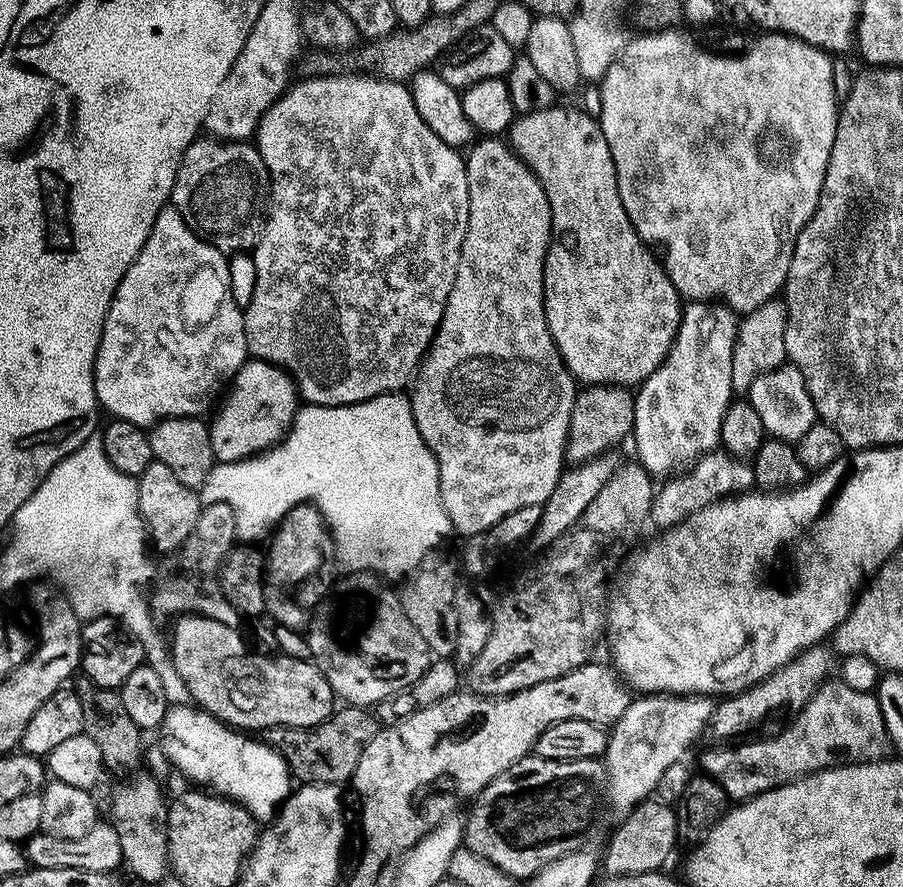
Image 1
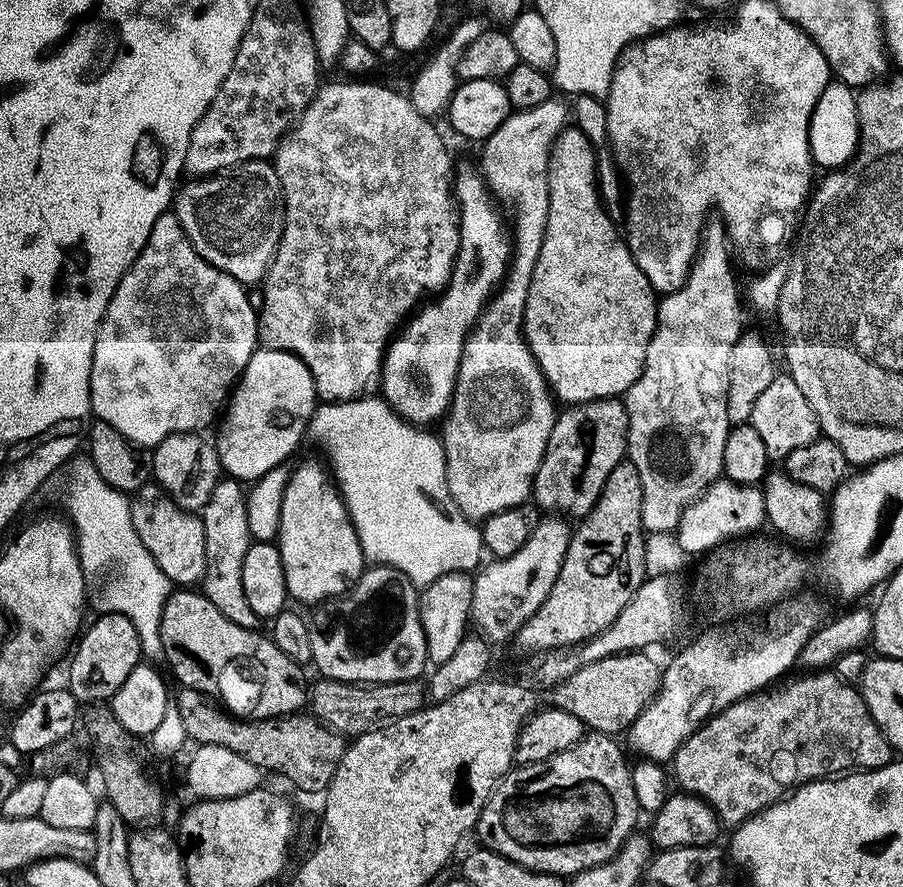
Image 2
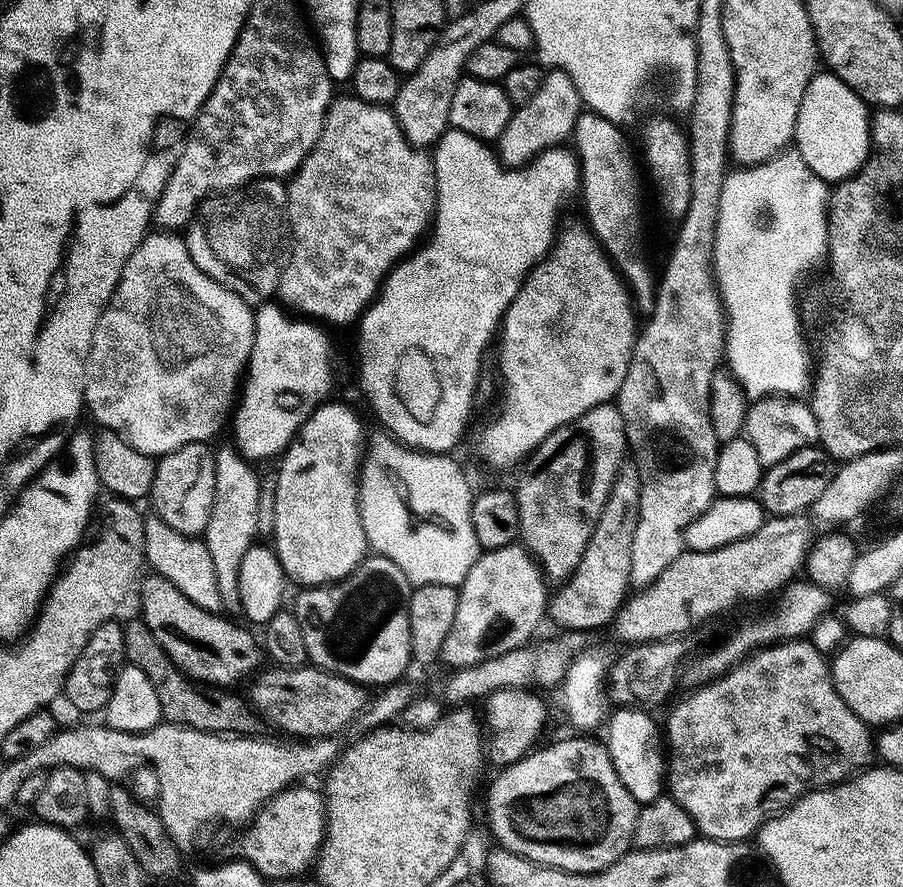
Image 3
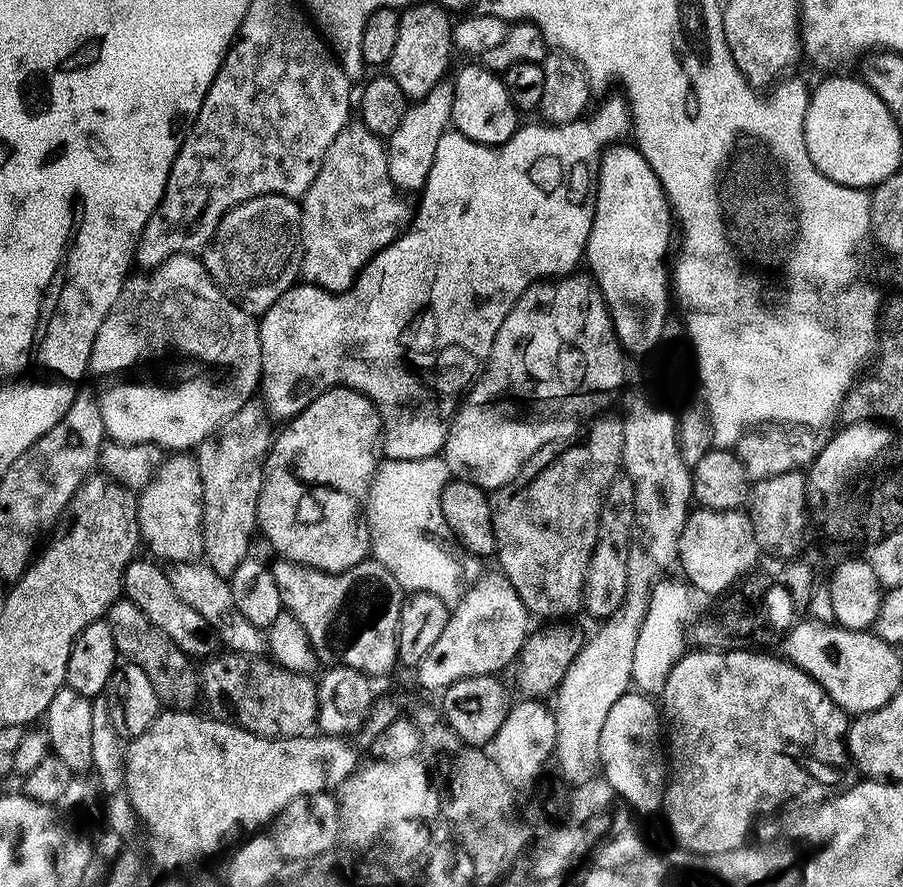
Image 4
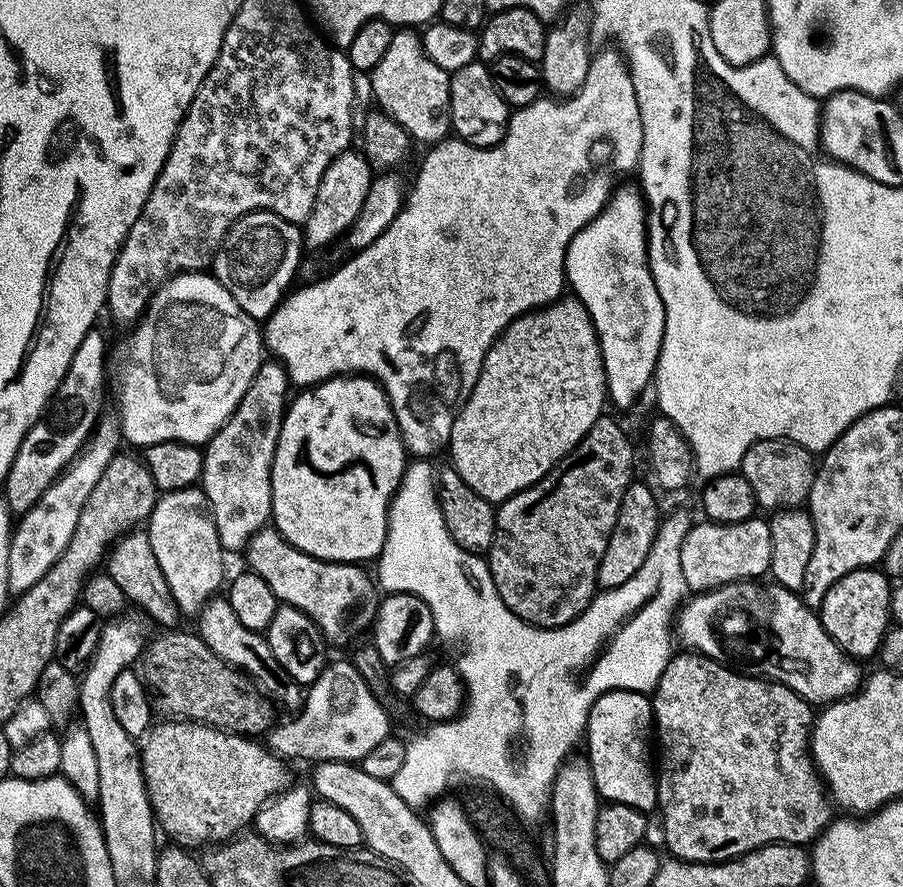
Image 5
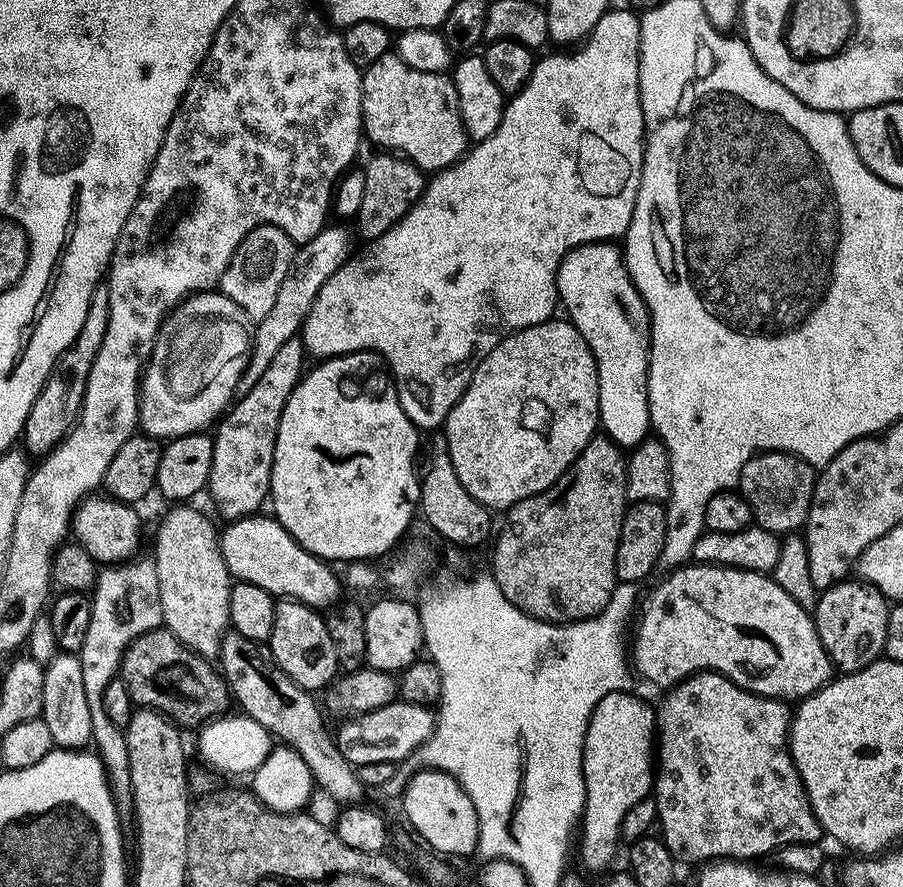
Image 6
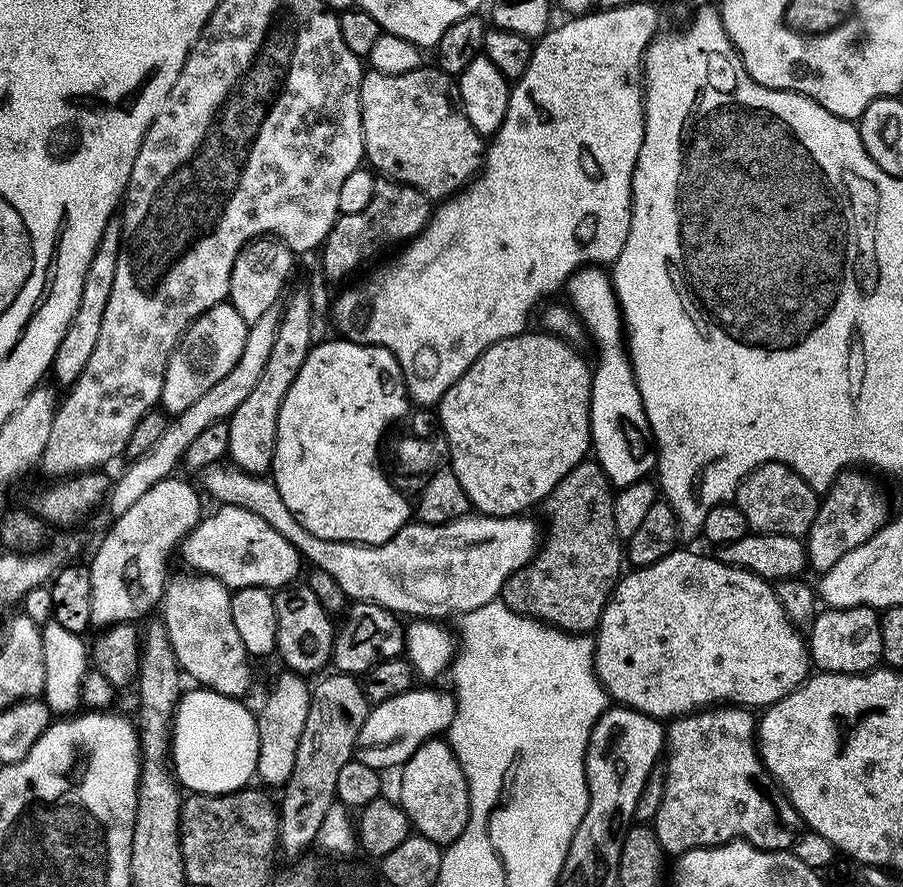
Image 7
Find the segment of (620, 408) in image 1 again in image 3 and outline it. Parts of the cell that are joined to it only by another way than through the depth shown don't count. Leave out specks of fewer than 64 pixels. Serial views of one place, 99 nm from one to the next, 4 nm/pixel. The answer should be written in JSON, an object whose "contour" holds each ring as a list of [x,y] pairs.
{"contour":[[[609,402],[554,430],[532,453],[528,473],[514,487],[520,523],[518,540],[549,581],[568,580],[582,562],[629,448],[619,407]]]}

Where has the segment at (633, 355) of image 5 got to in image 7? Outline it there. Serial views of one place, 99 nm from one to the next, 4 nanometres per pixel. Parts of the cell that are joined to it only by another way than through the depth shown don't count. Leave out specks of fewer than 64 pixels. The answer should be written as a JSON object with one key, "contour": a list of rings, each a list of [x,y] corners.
{"contour":[[[603,267],[577,268],[576,273],[568,279],[567,292],[571,307],[575,308],[577,316],[584,323],[590,340],[592,336],[596,352],[600,355],[592,374],[592,401],[588,415],[592,427],[590,448],[609,484],[619,490],[651,477],[658,459],[652,427],[644,413],[644,403],[636,388],[636,376],[632,373],[632,361],[628,358],[624,317],[616,289],[612,287],[612,277]]]}

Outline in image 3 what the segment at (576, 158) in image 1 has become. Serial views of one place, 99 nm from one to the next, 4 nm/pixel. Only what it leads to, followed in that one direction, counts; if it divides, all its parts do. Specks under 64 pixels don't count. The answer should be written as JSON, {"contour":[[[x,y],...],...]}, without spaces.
{"contour":[[[587,223],[566,224],[557,231],[547,256],[524,279],[498,329],[504,401],[500,416],[494,417],[480,436],[480,452],[492,468],[514,467],[523,456],[531,457],[554,430],[571,424],[599,404],[615,401],[630,366],[638,335],[634,297]]]}

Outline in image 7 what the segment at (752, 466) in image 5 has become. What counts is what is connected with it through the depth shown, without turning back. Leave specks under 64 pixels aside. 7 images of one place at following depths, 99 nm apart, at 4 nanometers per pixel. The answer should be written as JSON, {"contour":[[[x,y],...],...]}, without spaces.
{"contour":[[[764,464],[749,472],[736,487],[734,503],[746,514],[749,529],[773,536],[807,537],[821,501],[809,481],[785,464]]]}

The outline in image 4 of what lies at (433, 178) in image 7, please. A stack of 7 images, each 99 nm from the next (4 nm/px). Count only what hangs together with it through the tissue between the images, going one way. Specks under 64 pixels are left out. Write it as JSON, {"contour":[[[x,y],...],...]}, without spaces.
{"contour":[[[439,3],[416,4],[399,13],[400,25],[394,33],[394,48],[386,65],[387,75],[404,92],[409,101],[420,100],[436,88],[436,83],[448,68],[448,54],[454,50],[452,33],[453,21]]]}

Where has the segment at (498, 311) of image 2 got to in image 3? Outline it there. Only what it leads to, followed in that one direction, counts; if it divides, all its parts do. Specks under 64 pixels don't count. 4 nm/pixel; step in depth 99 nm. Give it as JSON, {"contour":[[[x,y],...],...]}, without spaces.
{"contour":[[[552,70],[545,75],[542,86],[530,102],[519,105],[513,111],[506,130],[498,141],[500,163],[509,168],[523,168],[535,156],[540,156],[547,148],[558,148],[571,137],[574,126],[582,111],[582,101],[578,86],[565,72]]]}

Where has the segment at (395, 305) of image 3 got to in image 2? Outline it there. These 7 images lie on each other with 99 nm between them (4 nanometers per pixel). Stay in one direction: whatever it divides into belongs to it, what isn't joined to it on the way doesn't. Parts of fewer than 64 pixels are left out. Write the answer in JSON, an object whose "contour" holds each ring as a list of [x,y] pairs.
{"contour":[[[475,163],[464,164],[461,168],[459,165],[455,169],[454,195],[458,201],[460,214],[460,249],[452,267],[452,276],[448,280],[448,285],[443,288],[442,294],[435,297],[436,304],[425,303],[419,310],[413,311],[403,327],[393,335],[388,350],[384,354],[384,365],[380,371],[378,388],[379,391],[384,391],[381,392],[382,399],[403,420],[409,420],[411,424],[417,426],[432,426],[428,424],[434,423],[436,419],[437,423],[447,413],[448,404],[452,401],[452,391],[456,385],[456,375],[466,338],[480,319],[484,305],[492,299],[496,289],[500,287],[510,263],[509,233],[505,225],[504,228],[500,225],[500,216],[496,213],[497,205],[494,203],[494,197],[489,192],[487,184],[484,183],[484,177],[480,175]]]}

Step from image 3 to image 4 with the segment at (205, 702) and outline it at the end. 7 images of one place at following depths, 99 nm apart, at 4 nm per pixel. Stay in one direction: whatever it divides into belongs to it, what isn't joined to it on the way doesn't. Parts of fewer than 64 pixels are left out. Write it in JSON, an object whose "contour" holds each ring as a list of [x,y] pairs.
{"contour":[[[127,598],[116,600],[108,608],[105,620],[110,626],[117,655],[128,664],[141,667],[158,695],[161,705],[172,710],[188,710],[200,696],[200,682],[197,673],[192,672],[193,661],[166,634],[162,634],[142,610]]]}

